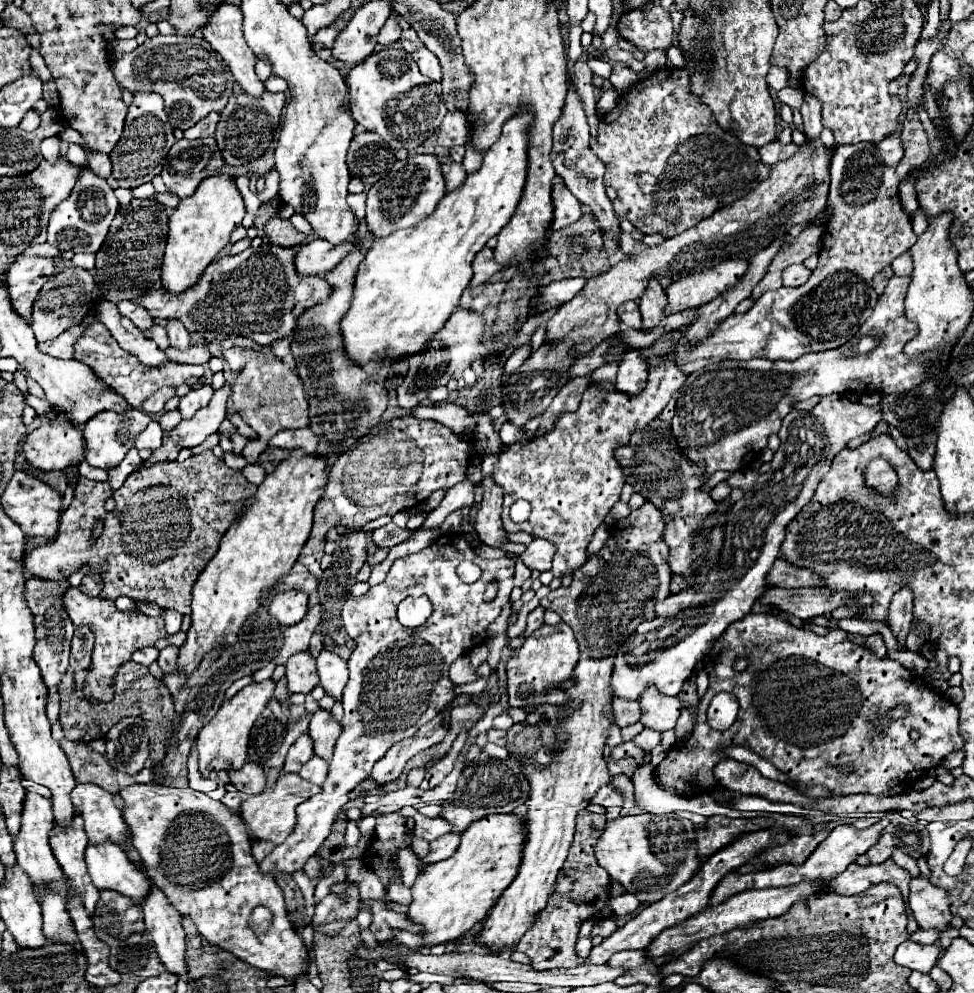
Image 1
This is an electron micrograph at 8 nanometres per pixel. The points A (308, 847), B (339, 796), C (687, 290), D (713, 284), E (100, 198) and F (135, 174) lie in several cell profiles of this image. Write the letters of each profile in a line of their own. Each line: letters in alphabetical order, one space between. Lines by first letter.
A B
C D
E
F

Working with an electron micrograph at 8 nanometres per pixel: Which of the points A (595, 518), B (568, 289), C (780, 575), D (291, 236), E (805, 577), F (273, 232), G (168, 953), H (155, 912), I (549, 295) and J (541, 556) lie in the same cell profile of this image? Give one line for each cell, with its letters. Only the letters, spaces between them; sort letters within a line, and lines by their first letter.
A
B I
C E
D F
G H
J

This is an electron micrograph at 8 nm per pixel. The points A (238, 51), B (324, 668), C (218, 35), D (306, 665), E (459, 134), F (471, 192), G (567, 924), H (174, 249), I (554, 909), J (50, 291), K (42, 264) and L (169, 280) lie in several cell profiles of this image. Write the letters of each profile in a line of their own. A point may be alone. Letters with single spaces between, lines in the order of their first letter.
A C
B
D
E
F
G I
H L
J
K

